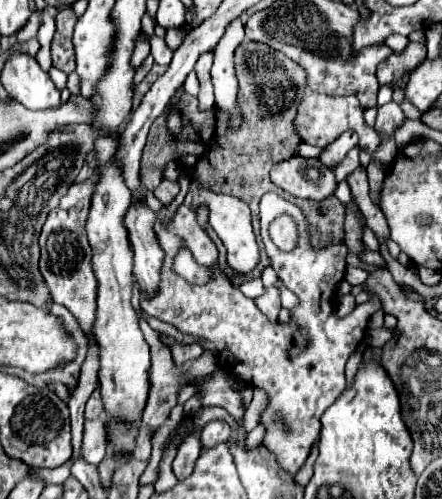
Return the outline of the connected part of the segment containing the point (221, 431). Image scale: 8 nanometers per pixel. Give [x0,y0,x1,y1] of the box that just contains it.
[202,421,230,449]

